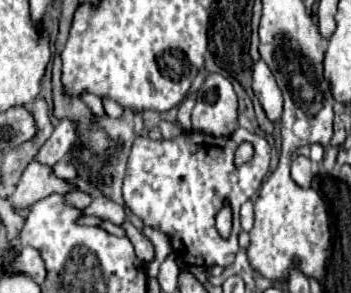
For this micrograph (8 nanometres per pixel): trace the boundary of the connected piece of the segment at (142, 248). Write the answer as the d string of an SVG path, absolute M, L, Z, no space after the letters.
M126 222L122 228L126 230L126 236L130 238L134 250L136 250L136 256L138 256L142 262L150 264L150 262L154 260L154 246L152 246L152 242L150 242L140 230L136 230L130 222Z

